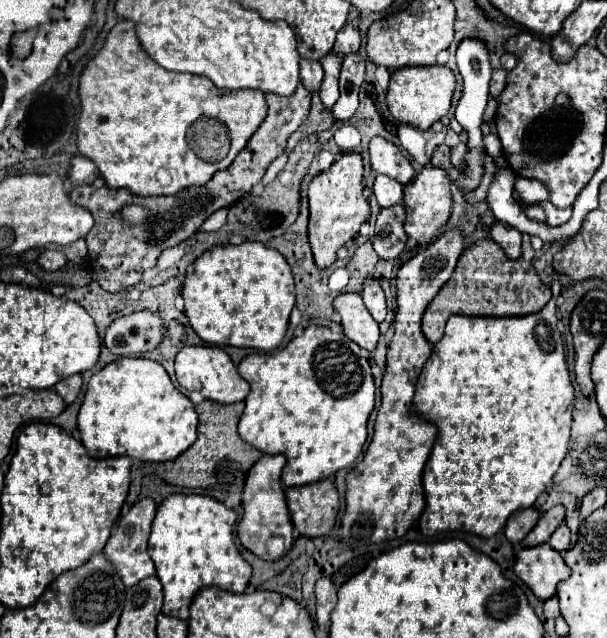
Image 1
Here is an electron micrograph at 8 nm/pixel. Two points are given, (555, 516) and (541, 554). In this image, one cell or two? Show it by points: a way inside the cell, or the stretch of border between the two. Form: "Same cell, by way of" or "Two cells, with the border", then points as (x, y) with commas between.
Two cells, with the border (525, 548), (536, 547), (536, 545), (541, 545), (548, 542)

